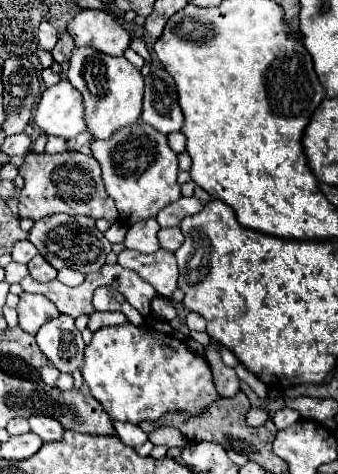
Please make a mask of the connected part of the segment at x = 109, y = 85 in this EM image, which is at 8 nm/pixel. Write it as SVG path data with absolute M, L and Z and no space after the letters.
M75 47L69 57L67 79L83 95L87 129L97 139L109 139L113 131L125 125L133 125L141 115L143 101L143 75L131 65L123 55L109 57L107 53L97 53L97 49Z

